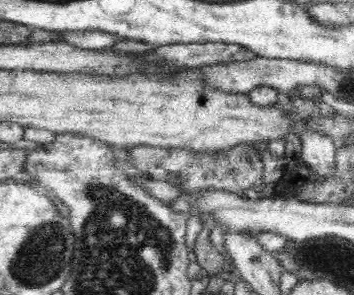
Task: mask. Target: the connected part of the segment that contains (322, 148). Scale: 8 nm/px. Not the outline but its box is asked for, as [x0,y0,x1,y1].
[301,130,336,176]

